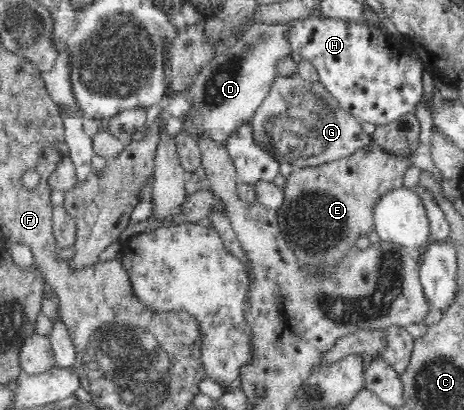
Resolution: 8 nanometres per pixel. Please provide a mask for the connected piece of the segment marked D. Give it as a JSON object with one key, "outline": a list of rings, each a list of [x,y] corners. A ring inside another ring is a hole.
{"outline":[[[291,22],[248,25],[243,34],[221,49],[216,58],[202,64],[200,74],[196,74],[191,85],[193,105],[184,116],[182,130],[195,140],[202,132],[207,132],[210,139],[224,146],[236,126],[253,119],[257,108],[269,95],[274,80],[280,76],[277,64],[293,52],[289,40],[289,32],[293,29]]]}

